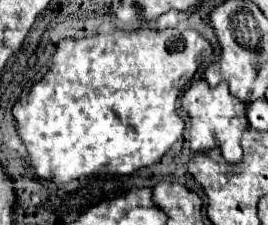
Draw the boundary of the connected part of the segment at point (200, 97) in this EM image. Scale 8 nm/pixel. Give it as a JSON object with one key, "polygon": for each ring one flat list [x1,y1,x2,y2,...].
{"polygon":[[204,79,194,81,182,95,182,109,190,117,190,149,192,149,192,153,220,147,220,151,224,153,224,159,228,163,236,163,242,159,240,135,248,127,246,105,240,103,240,99,236,99,228,91,228,83,222,81,216,87,210,87]]}

